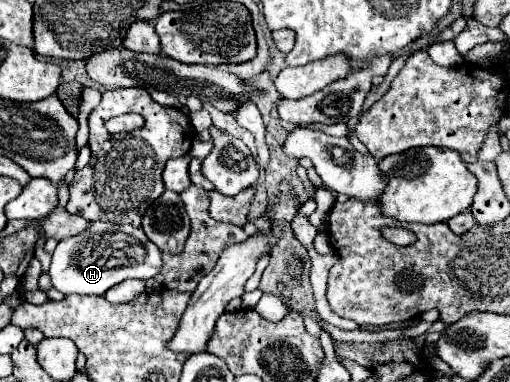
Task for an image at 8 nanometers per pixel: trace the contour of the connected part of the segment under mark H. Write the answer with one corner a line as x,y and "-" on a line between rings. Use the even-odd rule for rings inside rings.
92,221
80,235
62,239
52,253
50,279
52,287
64,295
104,295
124,279
152,279
162,267
160,249
146,239
142,229
132,225
114,225

